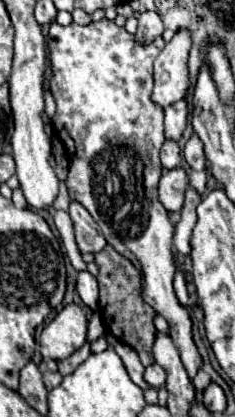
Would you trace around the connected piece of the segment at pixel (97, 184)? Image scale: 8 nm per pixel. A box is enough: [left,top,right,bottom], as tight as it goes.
[49,19,201,377]

